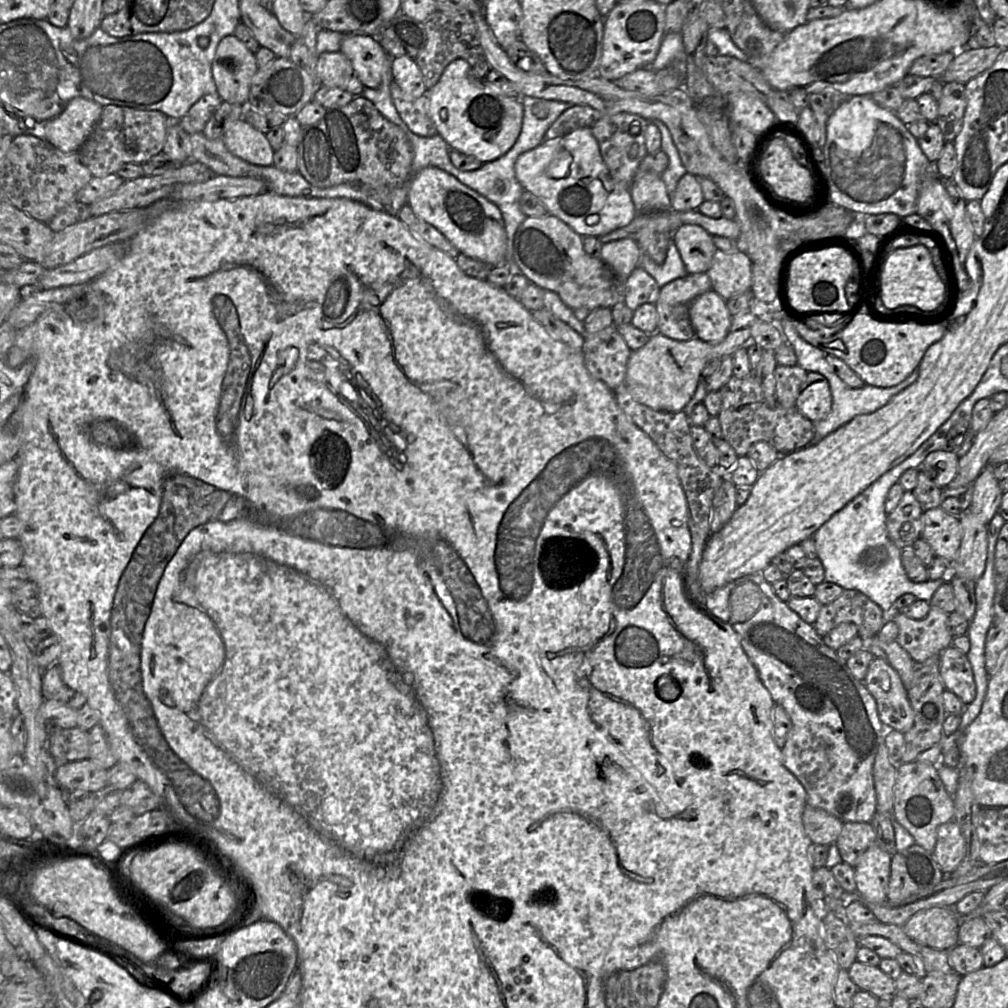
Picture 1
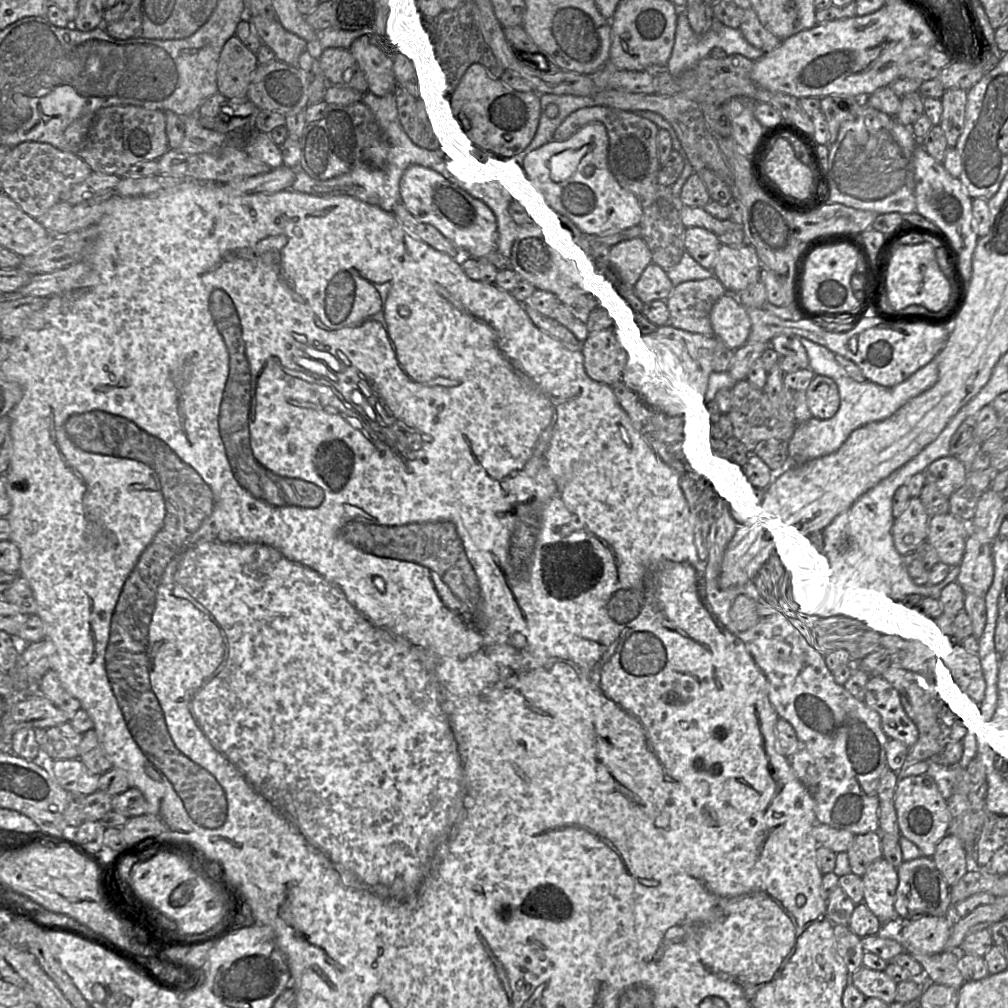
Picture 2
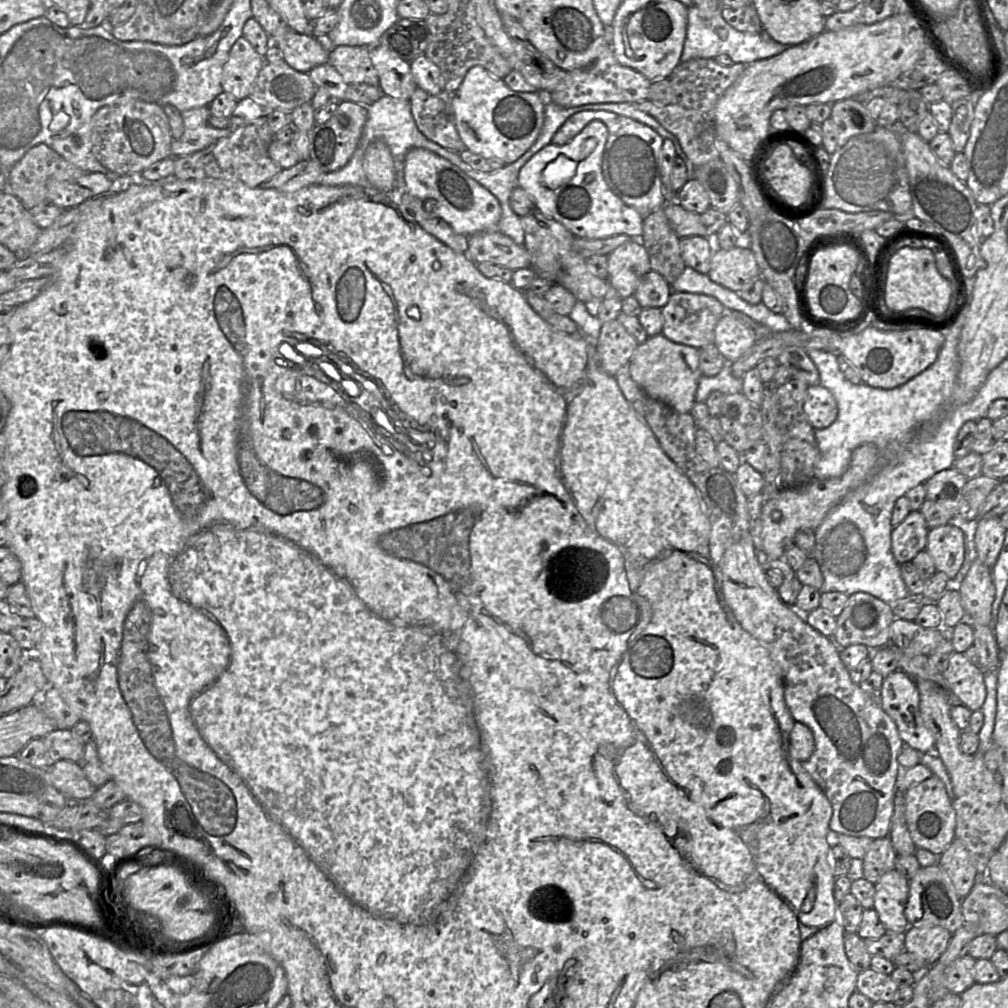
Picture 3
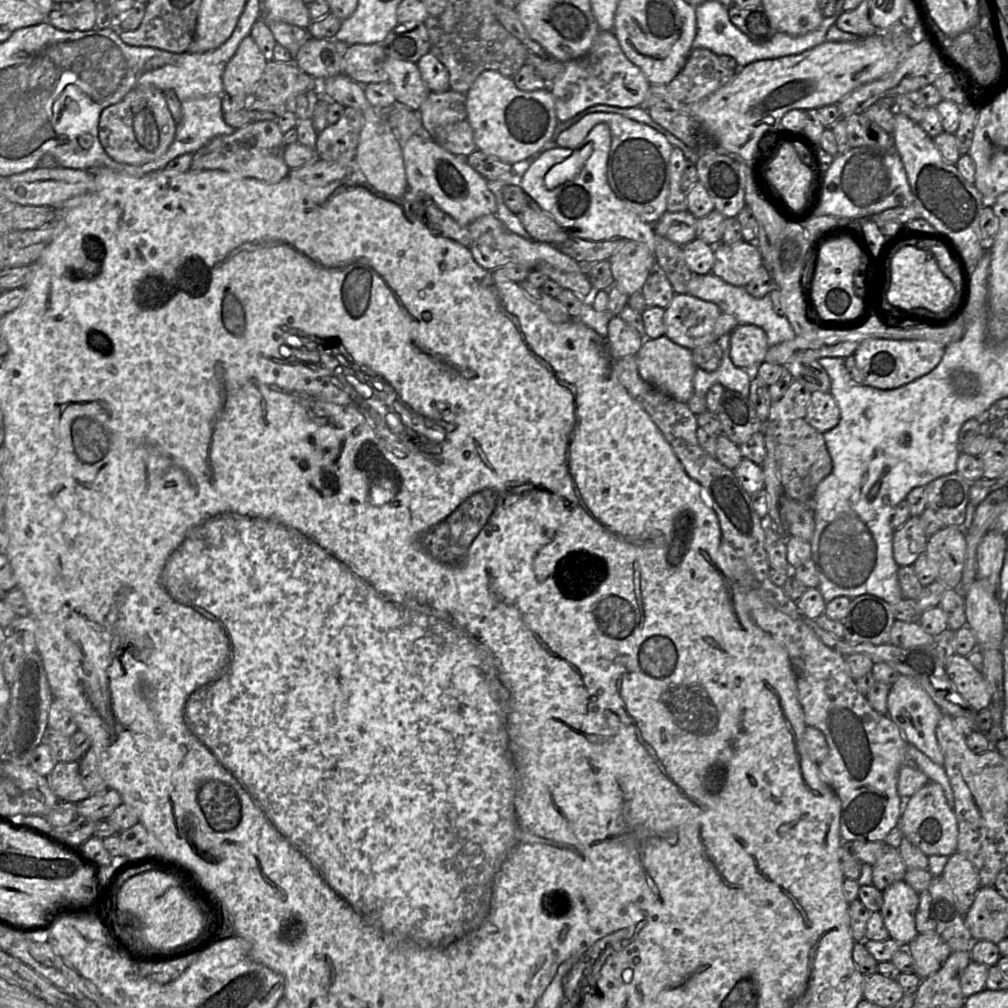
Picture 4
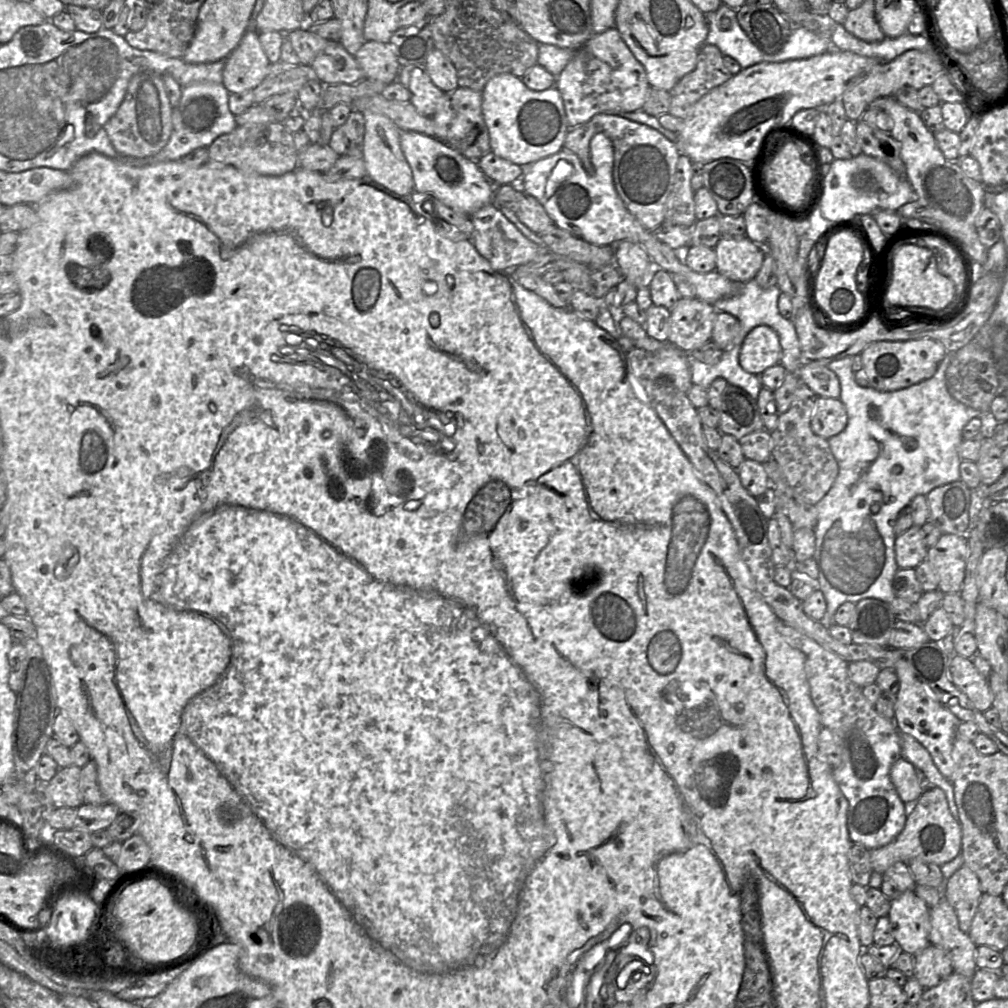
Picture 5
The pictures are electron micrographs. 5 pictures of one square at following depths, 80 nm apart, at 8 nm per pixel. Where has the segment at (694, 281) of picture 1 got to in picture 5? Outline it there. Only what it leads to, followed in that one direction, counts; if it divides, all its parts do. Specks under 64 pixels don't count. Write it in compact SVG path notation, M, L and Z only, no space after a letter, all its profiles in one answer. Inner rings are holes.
M681 297L669 310L668 342L686 353L711 341L717 312L723 312L697 297Z

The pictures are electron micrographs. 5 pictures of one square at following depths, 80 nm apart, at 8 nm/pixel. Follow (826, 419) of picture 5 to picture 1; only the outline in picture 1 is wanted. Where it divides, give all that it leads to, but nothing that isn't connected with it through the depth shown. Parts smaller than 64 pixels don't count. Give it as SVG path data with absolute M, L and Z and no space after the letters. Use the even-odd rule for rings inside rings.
M807 372L800 388L796 408L812 422L826 419L832 409L832 394L828 380L820 373Z

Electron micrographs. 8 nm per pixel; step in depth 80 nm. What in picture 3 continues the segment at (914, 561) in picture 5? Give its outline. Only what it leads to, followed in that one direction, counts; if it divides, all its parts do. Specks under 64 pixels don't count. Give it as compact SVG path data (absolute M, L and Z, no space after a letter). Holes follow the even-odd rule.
M911 511L905 520L893 527L891 550L899 564L912 561L927 544L929 528L921 511Z

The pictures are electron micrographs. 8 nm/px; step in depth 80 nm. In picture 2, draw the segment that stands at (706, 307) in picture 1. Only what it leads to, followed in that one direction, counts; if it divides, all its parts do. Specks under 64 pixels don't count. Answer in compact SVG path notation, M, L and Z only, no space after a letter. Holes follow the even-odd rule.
M730 293L720 297L710 310L714 337L733 351L744 345L750 334L747 310Z

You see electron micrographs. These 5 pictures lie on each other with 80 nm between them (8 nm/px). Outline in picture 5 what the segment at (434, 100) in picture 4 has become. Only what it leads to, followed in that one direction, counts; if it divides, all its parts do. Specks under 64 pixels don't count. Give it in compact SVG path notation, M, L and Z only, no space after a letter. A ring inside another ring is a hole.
M465 87L445 92L436 113L431 117L436 135L434 138L448 144L465 158L477 161L490 152L488 129L482 115L482 94Z

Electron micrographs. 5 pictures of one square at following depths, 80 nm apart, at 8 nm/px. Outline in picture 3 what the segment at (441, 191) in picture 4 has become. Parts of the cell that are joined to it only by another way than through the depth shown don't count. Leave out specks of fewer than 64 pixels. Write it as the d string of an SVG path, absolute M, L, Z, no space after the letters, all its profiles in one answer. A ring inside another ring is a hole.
M424 148L410 149L405 157L404 181L405 191L424 202L428 212L443 219L456 233L469 237L475 233L498 229L501 218L501 206L498 199L460 168L434 152Z

